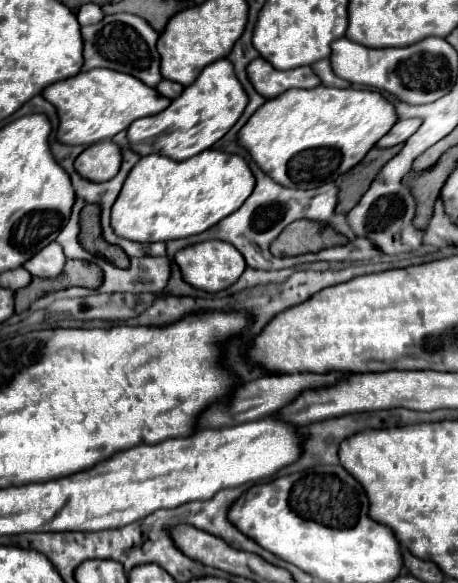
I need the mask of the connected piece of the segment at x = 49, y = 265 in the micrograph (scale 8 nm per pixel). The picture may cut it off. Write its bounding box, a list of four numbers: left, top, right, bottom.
[24,243,66,277]

